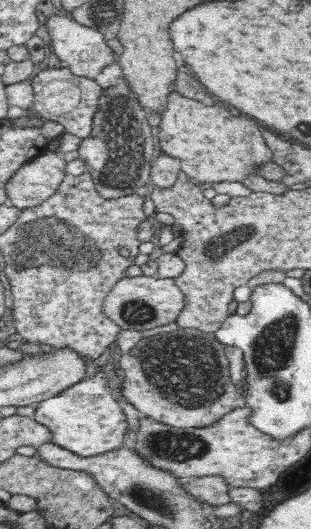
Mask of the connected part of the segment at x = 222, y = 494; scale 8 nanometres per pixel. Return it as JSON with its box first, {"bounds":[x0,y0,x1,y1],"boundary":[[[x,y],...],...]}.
{"bounds":[186,476,233,506],"boundary":[[[223,476],[195,477],[186,481],[186,491],[190,495],[213,506],[233,502],[230,490],[232,487],[226,483]]]}

